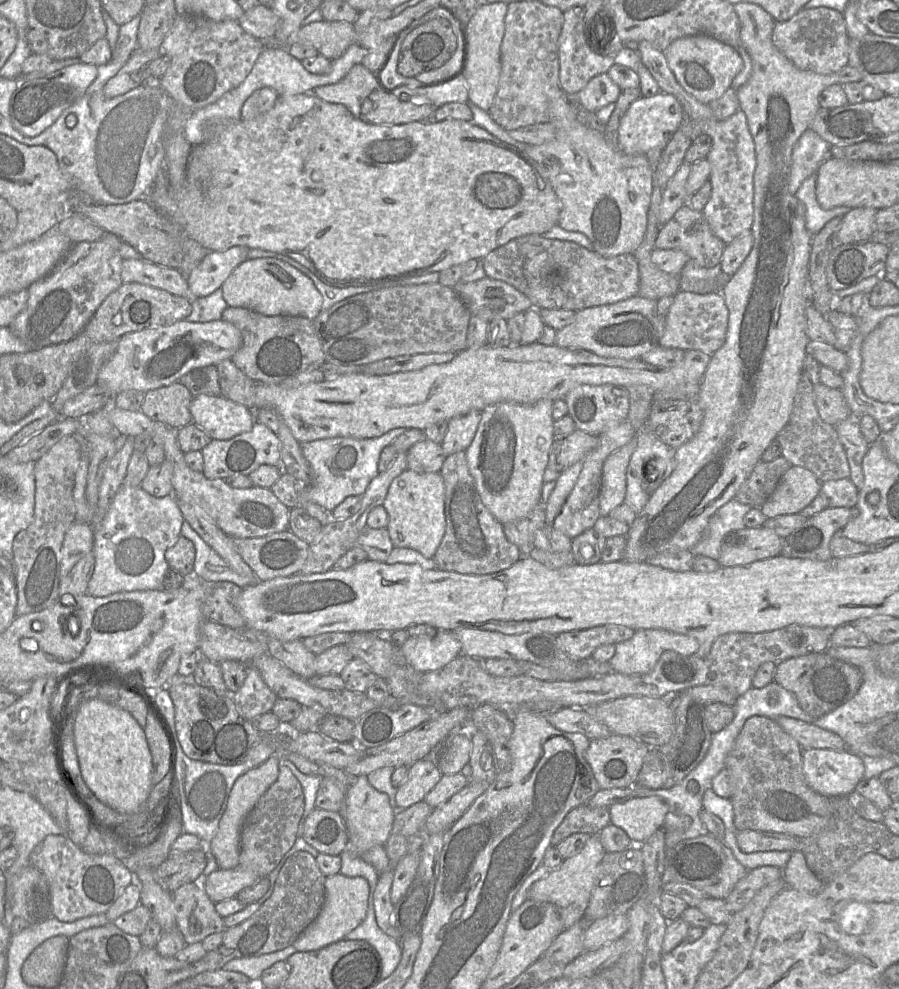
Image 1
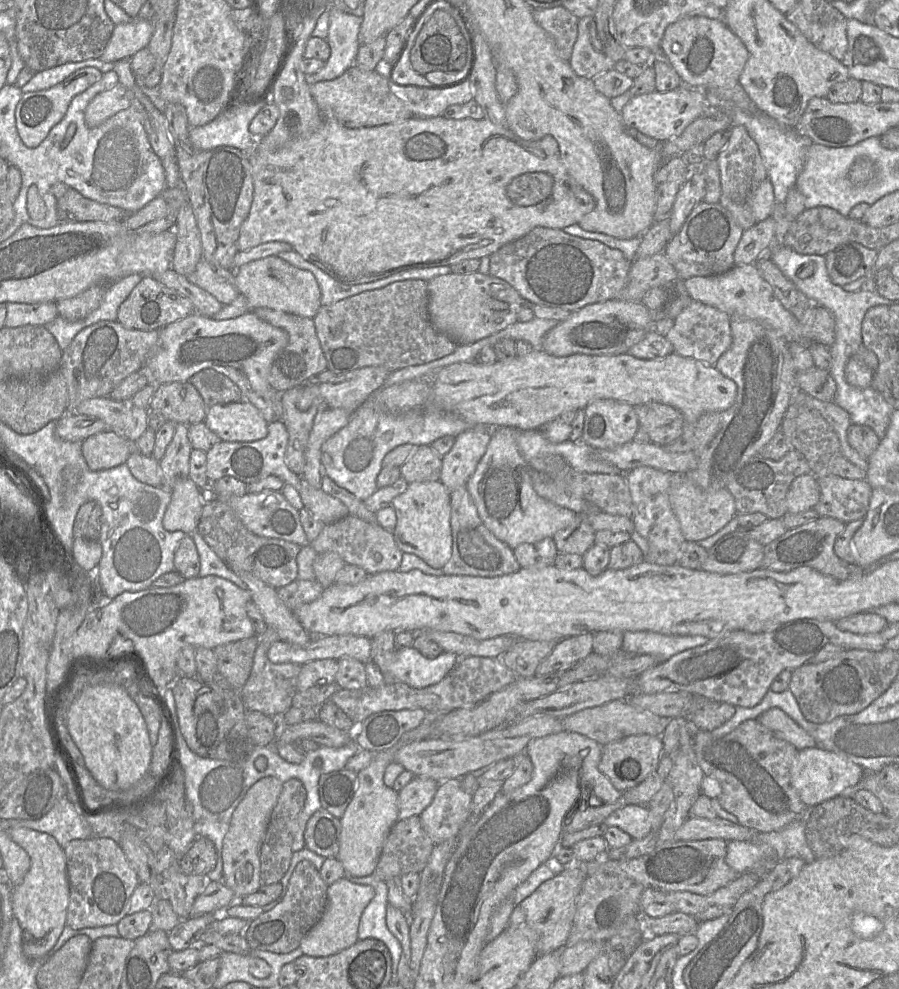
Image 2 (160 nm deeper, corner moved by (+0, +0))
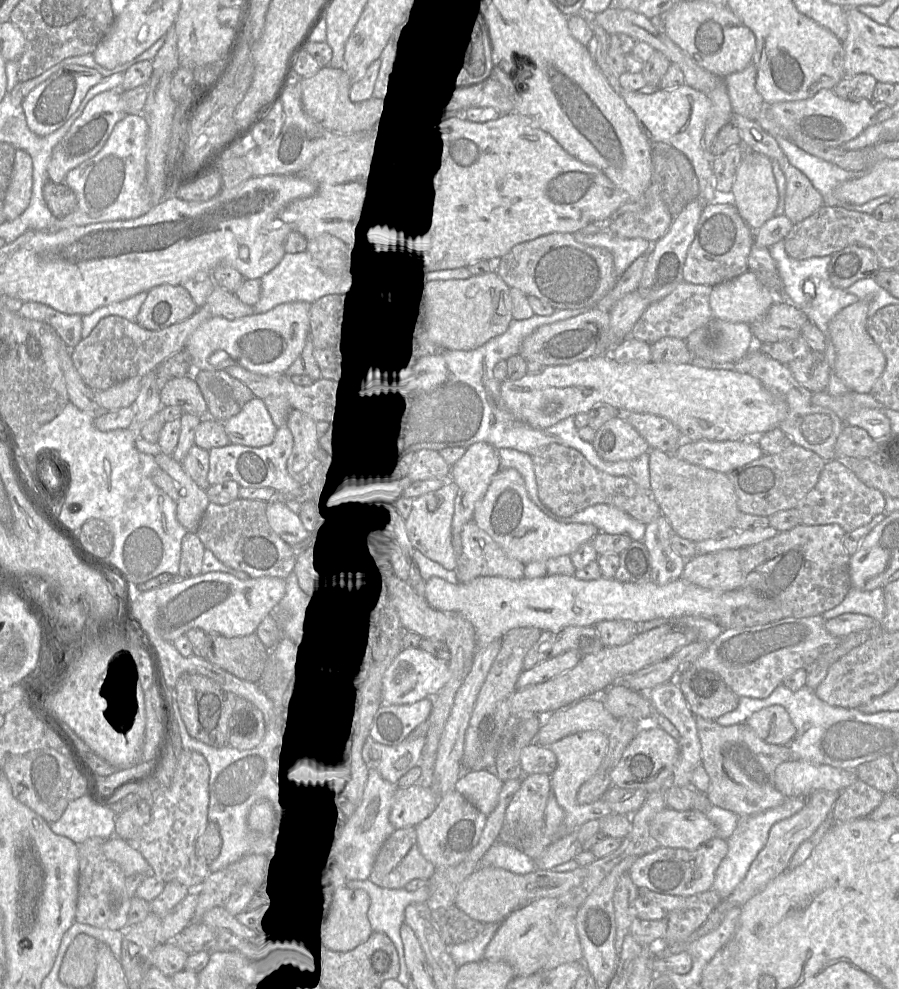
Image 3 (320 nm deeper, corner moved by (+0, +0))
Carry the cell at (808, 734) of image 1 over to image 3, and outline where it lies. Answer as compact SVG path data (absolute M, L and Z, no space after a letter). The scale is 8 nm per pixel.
M778 705L755 712L745 724L768 744L789 745L796 735L787 711Z

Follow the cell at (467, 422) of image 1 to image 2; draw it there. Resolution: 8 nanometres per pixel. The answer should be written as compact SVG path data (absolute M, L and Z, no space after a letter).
M474 425L472 428L462 432L455 437L455 442L451 450L442 457L442 470L440 475L440 481L445 485L449 492L455 490L460 486L466 486L468 479L475 472L476 467L485 454L487 446L491 438L491 431L489 428L498 428L498 427L487 427L485 425Z

